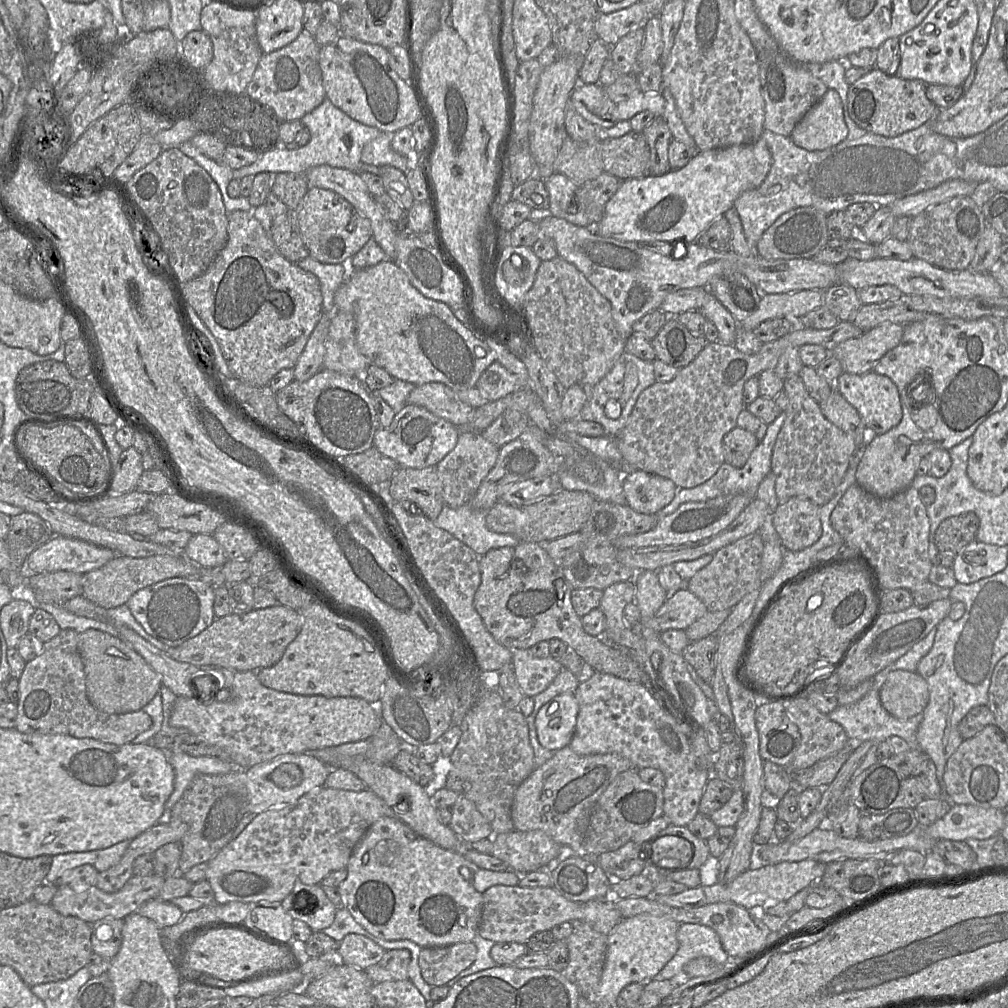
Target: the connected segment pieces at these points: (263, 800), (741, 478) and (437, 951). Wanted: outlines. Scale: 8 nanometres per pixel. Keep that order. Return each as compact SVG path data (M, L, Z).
M306 753L282 754L272 760L245 769L248 810L257 815L269 809L293 804L313 788L324 787L330 768L318 758Z
M781 411L781 414L772 423L767 425L767 432L765 437L758 443L757 447L753 450L746 464L742 468L736 468L724 462L717 470L717 472L709 480L702 484L693 488L681 488L676 486L676 493L673 500L656 513L659 519L672 514L678 509L680 505L687 502L702 502L728 494L754 495L755 498L756 491L760 483L771 471L771 457L773 448L777 439L777 435L781 430L785 419L786 411Z
M473 942L447 946L422 947L419 965L424 980L431 986L446 985L476 960Z

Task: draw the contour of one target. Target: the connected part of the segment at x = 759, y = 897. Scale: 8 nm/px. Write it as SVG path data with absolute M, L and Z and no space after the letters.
M811 859L796 862L783 861L777 864L765 865L756 869L749 868L727 884L717 882L711 886L699 885L695 888L687 887L684 891L674 895L653 895L647 897L653 897L656 901L673 907L692 908L716 902L732 902L748 910L751 910L754 907L762 907L767 902L767 900L788 901L793 895L803 888L820 880L825 872L826 866L827 864L823 862Z

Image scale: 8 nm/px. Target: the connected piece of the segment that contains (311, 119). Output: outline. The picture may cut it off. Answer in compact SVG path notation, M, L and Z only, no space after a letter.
M327 97L317 108L303 116L301 122L310 132L310 140L306 145L298 148L276 147L263 155L259 155L254 163L233 170L234 178L241 180L245 176L256 175L261 172L272 174L288 172L304 175L308 169L320 165L362 173L359 171L362 149L368 142L381 134L379 129L364 125L349 117L335 107Z

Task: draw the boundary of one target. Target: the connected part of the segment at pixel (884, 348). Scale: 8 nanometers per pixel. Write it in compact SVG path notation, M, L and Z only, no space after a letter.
M884 323L840 343L829 353L839 360L843 372L865 374L900 343L903 332L904 325Z

